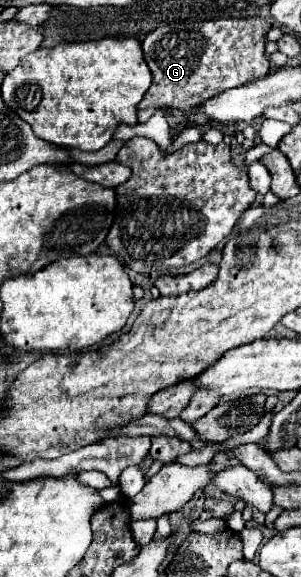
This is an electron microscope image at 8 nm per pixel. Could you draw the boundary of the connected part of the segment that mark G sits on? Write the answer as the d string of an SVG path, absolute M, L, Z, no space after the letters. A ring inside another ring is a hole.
M249 17L173 23L151 31L143 41L143 53L153 73L153 85L139 103L139 121L145 123L159 107L177 107L187 111L225 89L241 87L265 77L271 63L265 55L263 35L269 29L269 21Z

